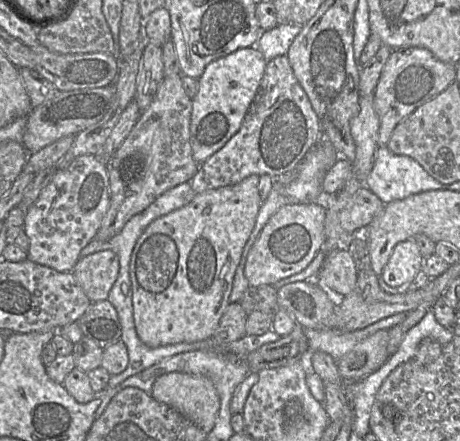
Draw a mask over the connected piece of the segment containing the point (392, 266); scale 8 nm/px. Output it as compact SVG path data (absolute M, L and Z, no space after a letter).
M412 238L395 245L384 266L382 278L391 287L410 283L420 270L424 257Z

